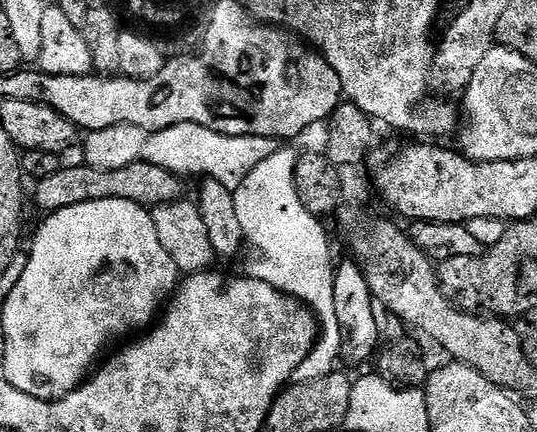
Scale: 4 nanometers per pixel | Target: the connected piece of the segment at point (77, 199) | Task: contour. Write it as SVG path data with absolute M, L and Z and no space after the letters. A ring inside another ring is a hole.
M145 159L131 166L123 166L123 170L99 170L84 162L78 164L78 168L62 166L55 174L36 181L37 204L46 208L46 213L52 214L67 206L100 200L122 200L152 210L164 204L174 204L183 196L182 177L176 176L171 170L163 170L163 166L148 164Z

